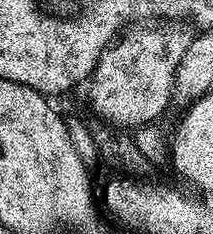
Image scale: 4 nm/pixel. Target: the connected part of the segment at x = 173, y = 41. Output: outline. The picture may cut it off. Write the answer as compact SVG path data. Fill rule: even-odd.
M178 21L158 25L132 25L103 51L89 80L91 111L117 128L136 129L162 120L175 94L177 65L189 49L193 35Z

